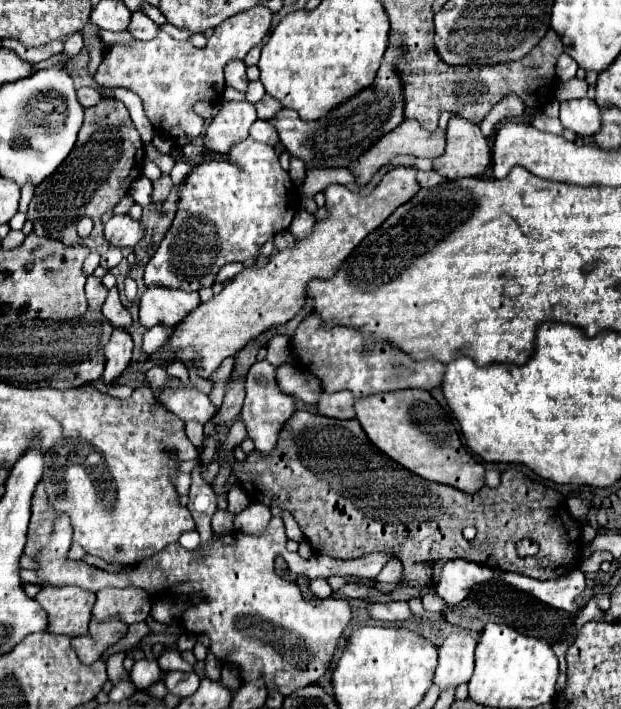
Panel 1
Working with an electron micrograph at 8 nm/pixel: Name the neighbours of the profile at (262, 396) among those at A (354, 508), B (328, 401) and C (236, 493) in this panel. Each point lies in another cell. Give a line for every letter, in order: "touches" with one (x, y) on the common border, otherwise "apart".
A: touches (277, 436)
B: apart
C: apart

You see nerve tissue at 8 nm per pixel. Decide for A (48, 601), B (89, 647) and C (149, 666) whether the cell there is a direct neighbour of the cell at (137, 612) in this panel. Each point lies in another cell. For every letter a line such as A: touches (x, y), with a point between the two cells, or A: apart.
A: touches (93, 605)
B: touches (111, 617)
C: apart

